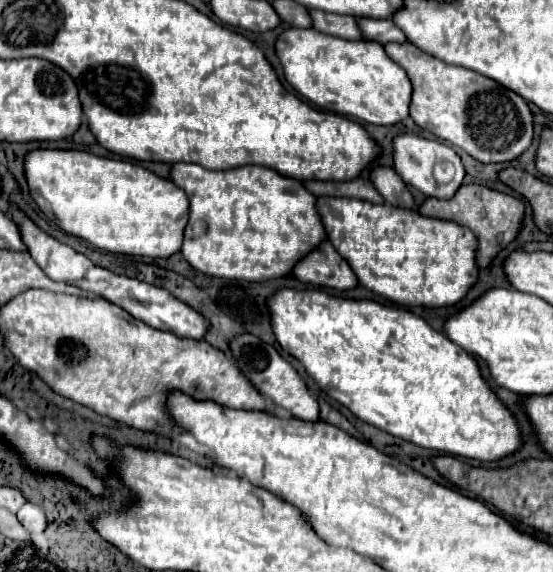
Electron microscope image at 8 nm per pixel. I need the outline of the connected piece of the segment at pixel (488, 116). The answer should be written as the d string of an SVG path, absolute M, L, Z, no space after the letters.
M386 43L388 57L398 63L414 85L410 117L424 131L464 149L480 163L506 163L518 159L534 139L534 117L528 103L500 83L422 53L412 43Z

